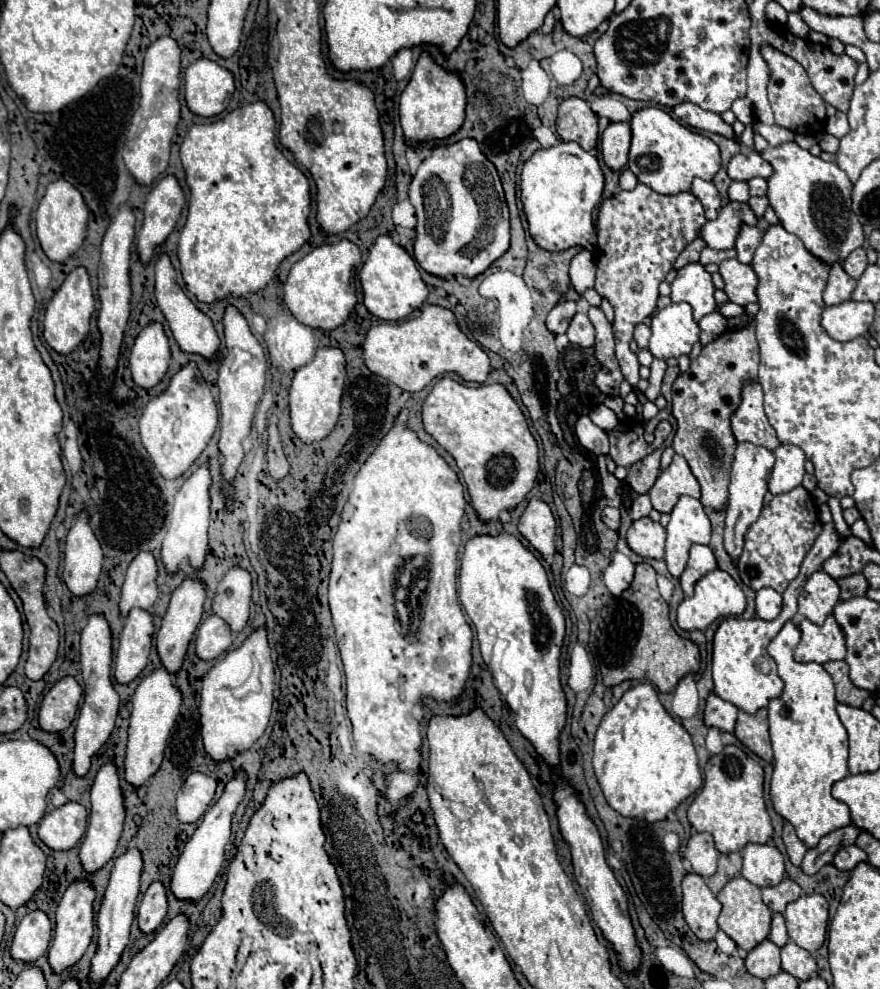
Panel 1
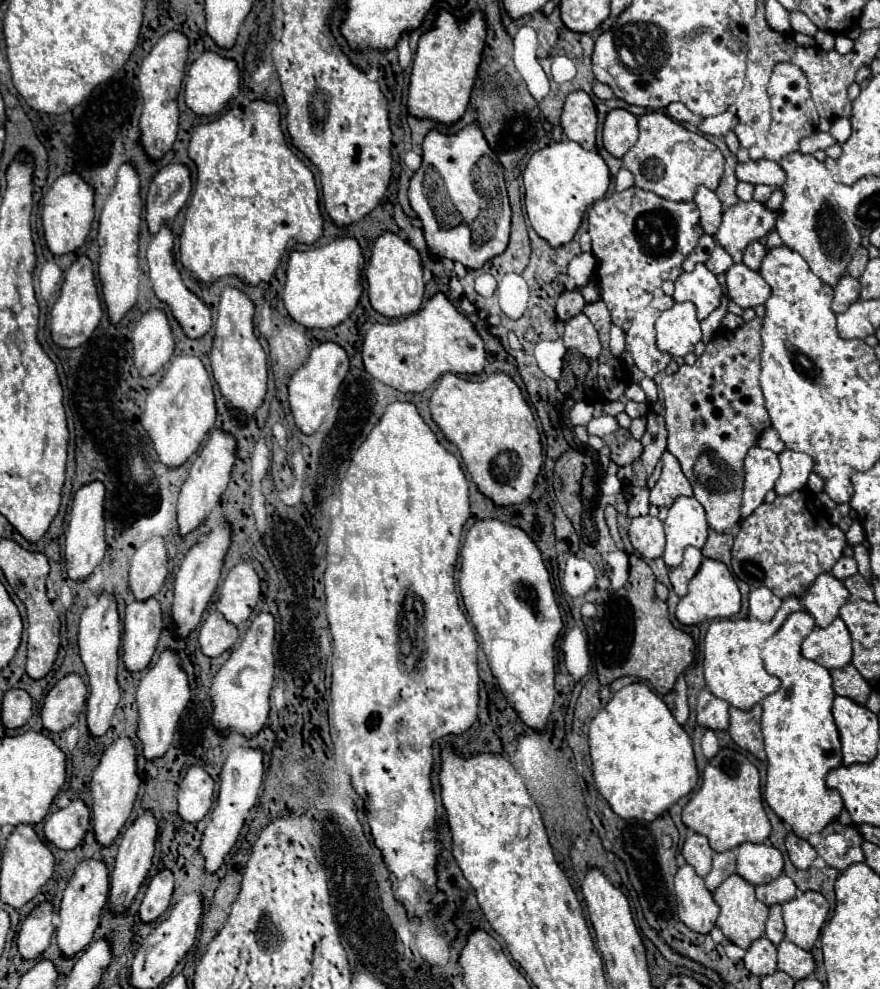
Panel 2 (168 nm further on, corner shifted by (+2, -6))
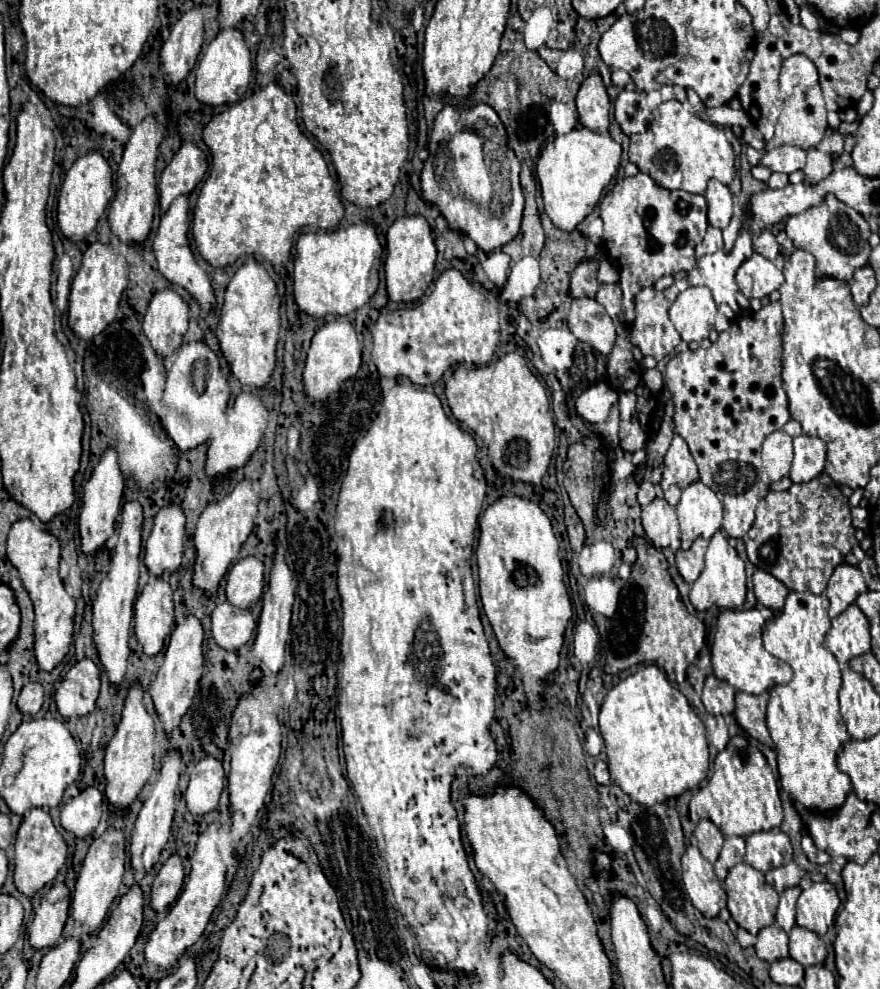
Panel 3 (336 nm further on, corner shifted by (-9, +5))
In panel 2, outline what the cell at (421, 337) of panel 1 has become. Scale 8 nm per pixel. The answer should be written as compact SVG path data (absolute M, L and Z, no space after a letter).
M437 293L427 299L425 307L397 323L375 323L363 341L365 371L403 393L423 393L443 373L481 373L485 367L483 339L473 323L461 315L455 305Z

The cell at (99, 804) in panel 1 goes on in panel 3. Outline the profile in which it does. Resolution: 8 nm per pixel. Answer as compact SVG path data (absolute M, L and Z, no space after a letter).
M138 684L130 686L128 698L122 708L120 724L108 742L106 756L104 756L104 776L106 776L106 800L118 808L118 814L124 814L142 790L142 786L148 782L148 776L154 770L154 744L156 744L156 728L154 728L154 718L144 710L142 702L142 690Z

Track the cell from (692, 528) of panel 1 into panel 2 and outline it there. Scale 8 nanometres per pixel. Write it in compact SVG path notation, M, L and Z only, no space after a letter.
M677 497L669 507L669 515L664 521L667 545L663 553L663 561L667 567L679 567L683 561L685 547L703 547L707 541L707 519L705 509L695 497Z

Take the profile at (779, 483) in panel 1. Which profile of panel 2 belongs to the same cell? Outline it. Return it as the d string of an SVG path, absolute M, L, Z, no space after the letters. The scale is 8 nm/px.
M783 449L779 453L779 463L783 473L775 483L777 495L789 495L807 485L807 477L813 471L813 459L807 453Z

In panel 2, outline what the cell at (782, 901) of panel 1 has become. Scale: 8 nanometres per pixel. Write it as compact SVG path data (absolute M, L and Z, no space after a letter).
M779 875L779 879L765 883L765 885L757 885L757 899L763 901L765 905L783 905L785 901L793 899L797 895L797 885L787 877L787 875Z

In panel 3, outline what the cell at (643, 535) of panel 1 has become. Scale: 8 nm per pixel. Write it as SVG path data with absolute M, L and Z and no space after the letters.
M654 498L642 508L642 528L656 548L680 548L680 530L674 508L664 498Z

